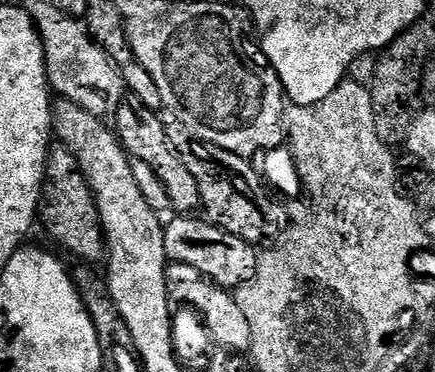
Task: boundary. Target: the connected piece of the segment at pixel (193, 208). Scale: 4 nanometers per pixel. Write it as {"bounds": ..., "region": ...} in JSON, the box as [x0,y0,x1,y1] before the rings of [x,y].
{"bounds":[114,94,201,216],"region":[[[128,94],[114,115],[116,137],[128,151],[129,158],[143,160],[144,163],[150,164],[150,168],[154,168],[154,173],[158,175],[158,180],[162,180],[166,193],[170,196],[172,210],[177,215],[188,216],[201,209],[198,180],[194,180],[190,168],[186,168],[186,164],[182,164],[182,160],[177,156],[176,149],[168,139],[165,119],[160,117],[157,111],[146,108],[146,104],[138,100],[138,96]]]}

